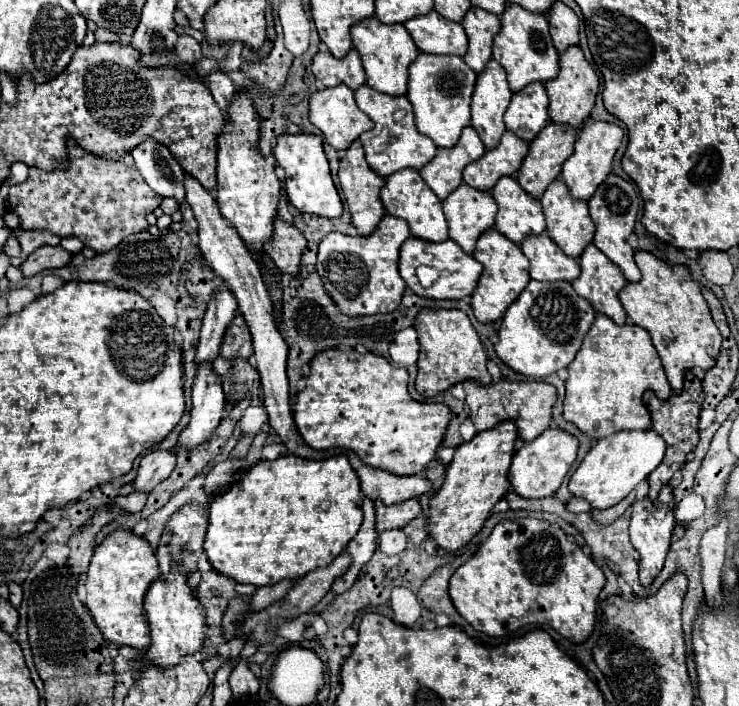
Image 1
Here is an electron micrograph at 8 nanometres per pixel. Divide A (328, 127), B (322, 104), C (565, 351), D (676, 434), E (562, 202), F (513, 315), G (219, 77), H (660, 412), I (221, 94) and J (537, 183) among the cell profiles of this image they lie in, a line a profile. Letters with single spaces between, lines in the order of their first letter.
A B
C F
D H
E
G I
J

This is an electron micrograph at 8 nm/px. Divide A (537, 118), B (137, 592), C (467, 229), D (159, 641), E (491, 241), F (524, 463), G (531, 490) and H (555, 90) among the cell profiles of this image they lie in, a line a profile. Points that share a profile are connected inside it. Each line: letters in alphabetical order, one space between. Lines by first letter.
A
B
C
D
E
F G
H

